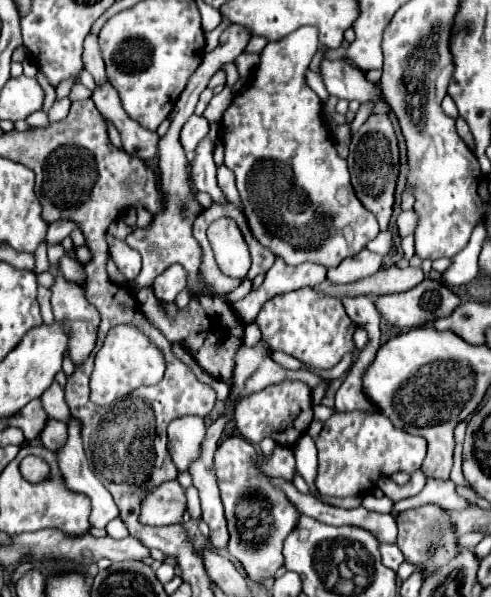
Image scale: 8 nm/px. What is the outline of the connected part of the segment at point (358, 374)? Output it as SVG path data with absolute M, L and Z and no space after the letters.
M369 344L363 352L357 354L355 364L347 372L341 388L335 394L335 410L339 412L377 412L377 406L371 404L371 400L363 394L363 374L371 366L377 352L377 344Z

